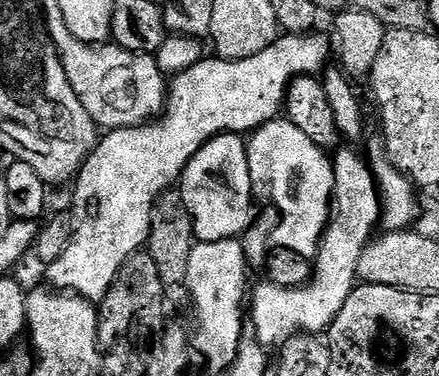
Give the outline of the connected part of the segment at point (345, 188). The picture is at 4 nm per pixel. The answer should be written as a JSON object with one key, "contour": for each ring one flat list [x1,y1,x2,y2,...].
{"contour":[[354,148,334,150,335,178,331,192,331,214,327,217,325,240,313,265,313,276,302,289,282,289,280,285,262,283,251,297,251,321,255,338,264,347,282,346,289,337,300,333,319,335,333,323,337,311,345,307,345,299,355,289,359,275,359,260,365,247,376,236,381,221,379,186,366,164,359,162]]}

